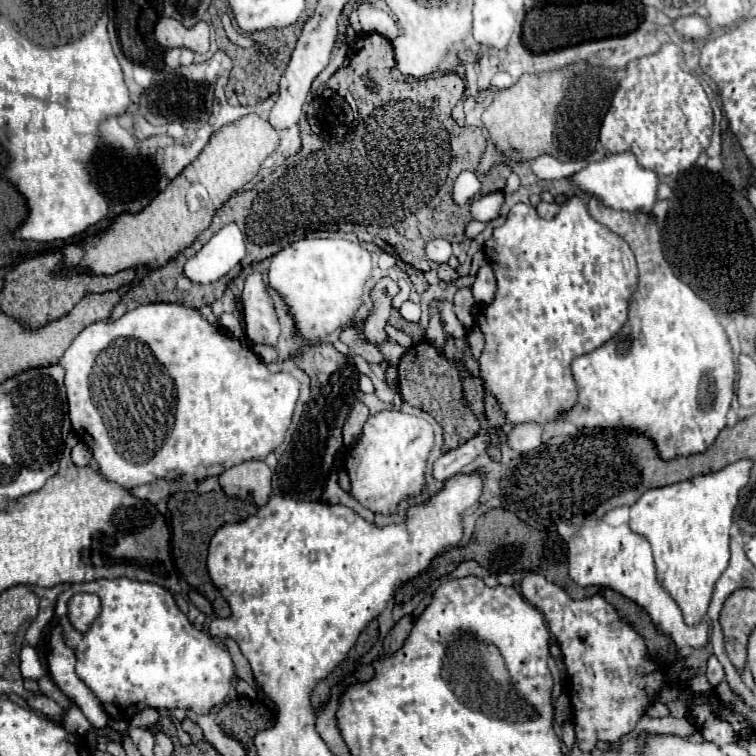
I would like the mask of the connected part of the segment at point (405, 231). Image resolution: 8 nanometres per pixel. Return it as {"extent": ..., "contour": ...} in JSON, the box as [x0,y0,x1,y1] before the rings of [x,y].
{"extent":[210,34,486,272],"contour":[[[362,34],[362,38],[354,40],[348,48],[348,56],[344,60],[344,66],[340,70],[336,70],[330,80],[324,84],[324,90],[308,104],[308,112],[304,114],[304,120],[308,122],[308,128],[310,132],[302,134],[302,152],[294,156],[294,166],[288,168],[288,166],[282,166],[278,168],[278,180],[274,182],[274,178],[264,178],[262,182],[258,182],[252,190],[246,190],[242,194],[234,194],[220,210],[218,210],[218,216],[214,218],[214,224],[210,226],[210,230],[214,232],[218,228],[218,224],[224,224],[224,222],[236,222],[240,226],[244,226],[244,232],[246,232],[246,248],[248,248],[248,254],[246,254],[246,262],[248,264],[254,264],[254,262],[262,262],[264,258],[270,258],[274,254],[278,254],[282,248],[286,248],[288,244],[304,238],[308,232],[318,232],[318,230],[328,230],[328,232],[356,232],[356,236],[364,242],[372,242],[376,246],[380,246],[382,250],[390,252],[392,256],[396,258],[402,258],[402,262],[408,262],[412,264],[414,268],[422,270],[422,272],[428,272],[430,270],[430,264],[428,264],[428,258],[424,254],[424,246],[428,240],[432,238],[438,238],[438,236],[456,236],[456,230],[460,228],[460,224],[466,226],[466,222],[470,220],[468,216],[468,210],[464,208],[462,210],[462,216],[456,218],[456,222],[450,222],[444,224],[444,222],[436,222],[436,228],[434,228],[434,216],[432,216],[432,200],[434,200],[434,190],[436,190],[436,198],[438,200],[444,200],[444,198],[450,198],[450,186],[454,184],[454,180],[458,178],[458,174],[462,170],[470,170],[470,172],[476,172],[478,164],[480,164],[480,158],[484,154],[484,148],[486,148],[486,138],[482,134],[480,128],[476,126],[470,126],[470,128],[460,128],[452,118],[450,118],[450,110],[456,106],[456,102],[462,98],[462,92],[464,92],[464,84],[462,84],[462,78],[458,74],[442,74],[442,76],[436,76],[436,78],[426,78],[426,80],[410,80],[410,82],[396,82],[392,76],[390,76],[390,70],[394,66],[394,52],[392,52],[392,44],[390,40],[386,40],[384,36],[380,34]]]}

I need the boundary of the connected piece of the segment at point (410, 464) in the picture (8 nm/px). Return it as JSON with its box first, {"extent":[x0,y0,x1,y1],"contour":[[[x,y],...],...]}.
{"extent":[346,410,434,512],"contour":[[[384,410],[376,416],[370,416],[364,424],[360,440],[352,446],[346,458],[346,470],[352,482],[352,496],[372,512],[394,512],[400,500],[422,492],[426,460],[432,446],[434,432],[424,418],[398,410]]]}

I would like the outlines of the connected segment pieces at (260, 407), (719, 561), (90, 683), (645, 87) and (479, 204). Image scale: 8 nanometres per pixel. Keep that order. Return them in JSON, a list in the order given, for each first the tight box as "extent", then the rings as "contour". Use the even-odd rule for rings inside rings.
[{"extent":[60,302,298,490],"contour":[[[158,302],[158,304],[142,304],[130,312],[126,312],[122,318],[118,320],[102,320],[102,322],[94,322],[90,326],[86,326],[70,344],[70,348],[64,352],[64,356],[60,358],[60,366],[66,370],[66,394],[68,394],[68,416],[72,422],[74,432],[78,434],[78,438],[90,446],[94,460],[100,466],[100,474],[108,480],[108,482],[116,482],[120,486],[124,486],[126,490],[136,488],[140,484],[148,484],[154,482],[158,478],[166,478],[166,480],[180,480],[184,484],[194,482],[194,480],[206,480],[210,476],[220,476],[224,470],[238,466],[240,462],[246,460],[264,460],[276,446],[282,444],[284,434],[290,426],[292,420],[292,412],[298,400],[298,380],[290,374],[278,372],[272,374],[268,372],[266,364],[248,348],[242,346],[240,340],[228,336],[216,322],[210,322],[208,318],[204,318],[204,314],[198,308],[188,308],[184,304],[176,304],[176,302]],[[154,358],[164,366],[164,370],[168,370],[168,374],[172,376],[172,380],[176,380],[176,406],[174,406],[174,392],[168,392],[170,396],[164,394],[164,390],[160,390],[160,370],[154,370]]]},{"extent":[630,460,752,626],"contour":[[[738,460],[720,472],[712,472],[706,476],[696,476],[686,482],[678,482],[664,488],[654,488],[642,494],[642,498],[630,508],[630,530],[644,536],[654,552],[656,562],[656,578],[662,588],[674,598],[684,614],[686,626],[698,626],[708,612],[708,604],[712,600],[714,584],[720,574],[728,566],[730,558],[730,526],[732,526],[732,512],[738,504],[738,492],[746,486],[752,462]]]},{"extent":[54,578,234,720],"contour":[[[128,578],[114,580],[92,580],[82,584],[72,584],[68,590],[60,592],[54,608],[54,620],[62,626],[64,642],[68,648],[76,650],[76,674],[100,700],[102,708],[112,720],[130,720],[144,708],[186,708],[198,714],[210,712],[214,706],[222,704],[230,692],[230,680],[234,678],[234,664],[228,650],[222,646],[220,638],[210,638],[204,630],[198,630],[190,620],[180,612],[172,594],[150,582],[138,582]],[[76,592],[96,594],[102,602],[102,612],[86,634],[80,634],[72,628],[66,614],[66,602]]]},{"extent":[600,44,714,176],"contour":[[[662,44],[662,48],[656,54],[630,60],[624,70],[626,76],[618,82],[600,128],[602,148],[608,154],[632,152],[640,166],[656,172],[658,176],[670,176],[690,170],[696,164],[698,156],[710,146],[714,112],[698,78],[684,70],[682,48],[678,44]]]},{"extent":[470,192,504,222],"contour":[[[492,192],[492,194],[480,196],[470,206],[472,218],[478,222],[490,222],[500,214],[502,204],[504,204],[504,192]]]}]

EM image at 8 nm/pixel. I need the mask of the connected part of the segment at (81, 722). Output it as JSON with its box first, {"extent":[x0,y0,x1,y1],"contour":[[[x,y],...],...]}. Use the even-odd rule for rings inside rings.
{"extent":[62,705,92,736],"contour":[[[72,705],[66,711],[63,716],[62,725],[68,732],[77,736],[85,735],[92,728],[91,724],[76,705]]]}

